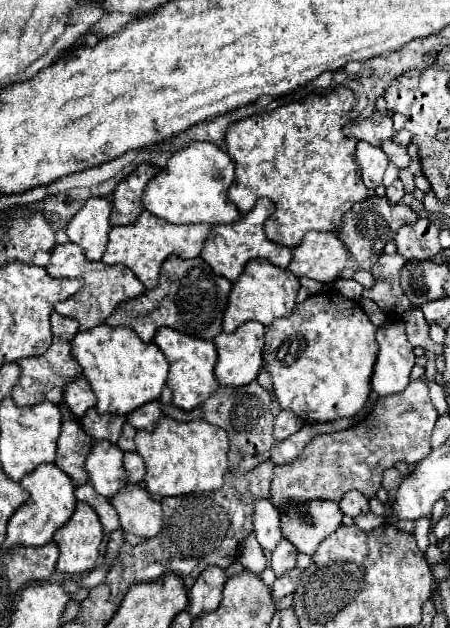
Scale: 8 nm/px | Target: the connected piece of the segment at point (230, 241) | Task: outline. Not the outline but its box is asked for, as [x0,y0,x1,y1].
[201,199,275,281]

